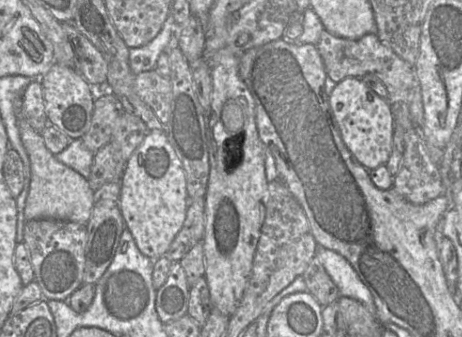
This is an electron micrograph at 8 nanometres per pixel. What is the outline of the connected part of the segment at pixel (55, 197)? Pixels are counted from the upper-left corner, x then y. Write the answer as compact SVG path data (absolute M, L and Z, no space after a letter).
M20 113L17 117L17 127L31 168L29 192L24 208L25 221L53 219L86 225L94 207L94 191L87 179L58 161L46 148L41 134L28 124Z

